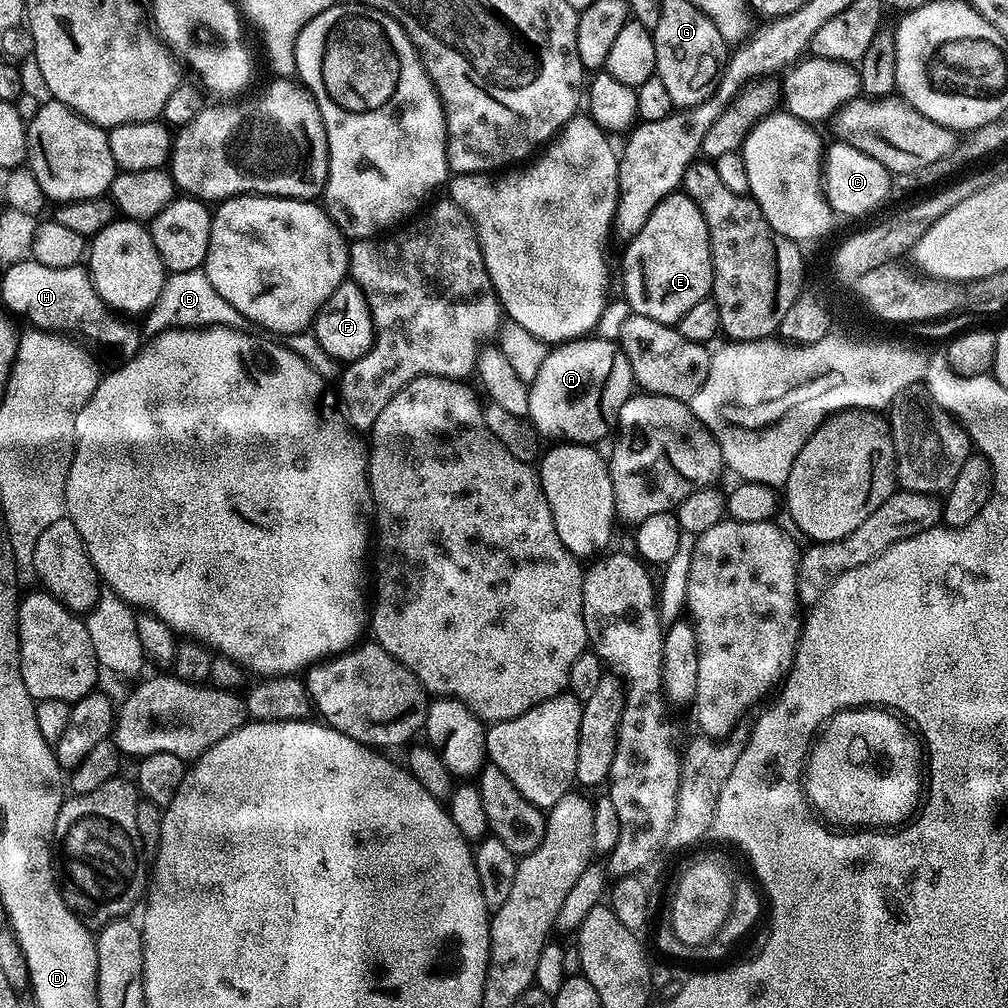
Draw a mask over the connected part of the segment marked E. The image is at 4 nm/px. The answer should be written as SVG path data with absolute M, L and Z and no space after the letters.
M677 190L662 198L662 202L654 206L654 214L646 218L646 226L642 226L642 230L638 230L638 234L631 237L627 244L620 280L624 283L624 300L632 307L629 309L635 315L676 326L679 325L682 314L686 314L686 310L698 306L698 302L709 299L712 291L711 238L708 236L702 210L685 191Z

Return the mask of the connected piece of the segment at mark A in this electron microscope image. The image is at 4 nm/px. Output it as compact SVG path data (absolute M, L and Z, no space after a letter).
M581 338L569 340L566 344L557 344L551 349L542 364L535 379L530 382L532 388L528 392L527 419L532 421L533 428L541 437L548 435L560 436L561 441L569 444L599 445L599 440L604 440L608 435L613 435L620 419L622 406L634 394L634 381L630 362L615 339L592 340Z

